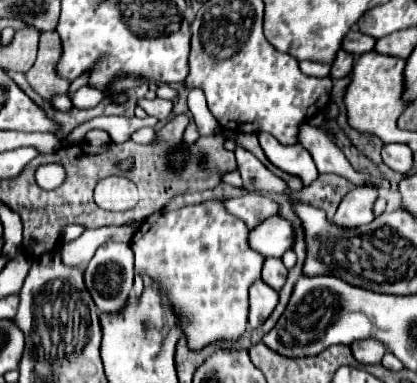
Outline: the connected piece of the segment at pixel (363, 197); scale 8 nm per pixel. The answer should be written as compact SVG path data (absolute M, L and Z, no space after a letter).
M361 185L353 187L341 201L333 223L345 227L357 227L373 221L373 203L379 197L377 185Z

